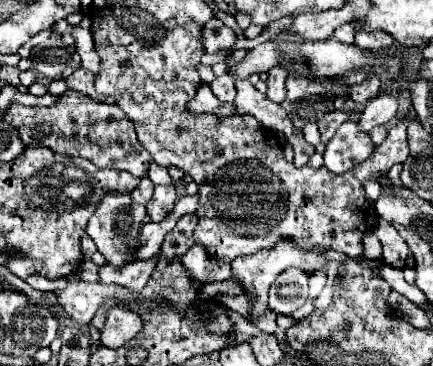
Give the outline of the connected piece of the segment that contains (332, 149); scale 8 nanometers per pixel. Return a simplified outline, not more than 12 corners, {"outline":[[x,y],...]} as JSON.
{"outline":[[356,121],[342,123],[326,144],[324,165],[344,173],[374,151]]}

